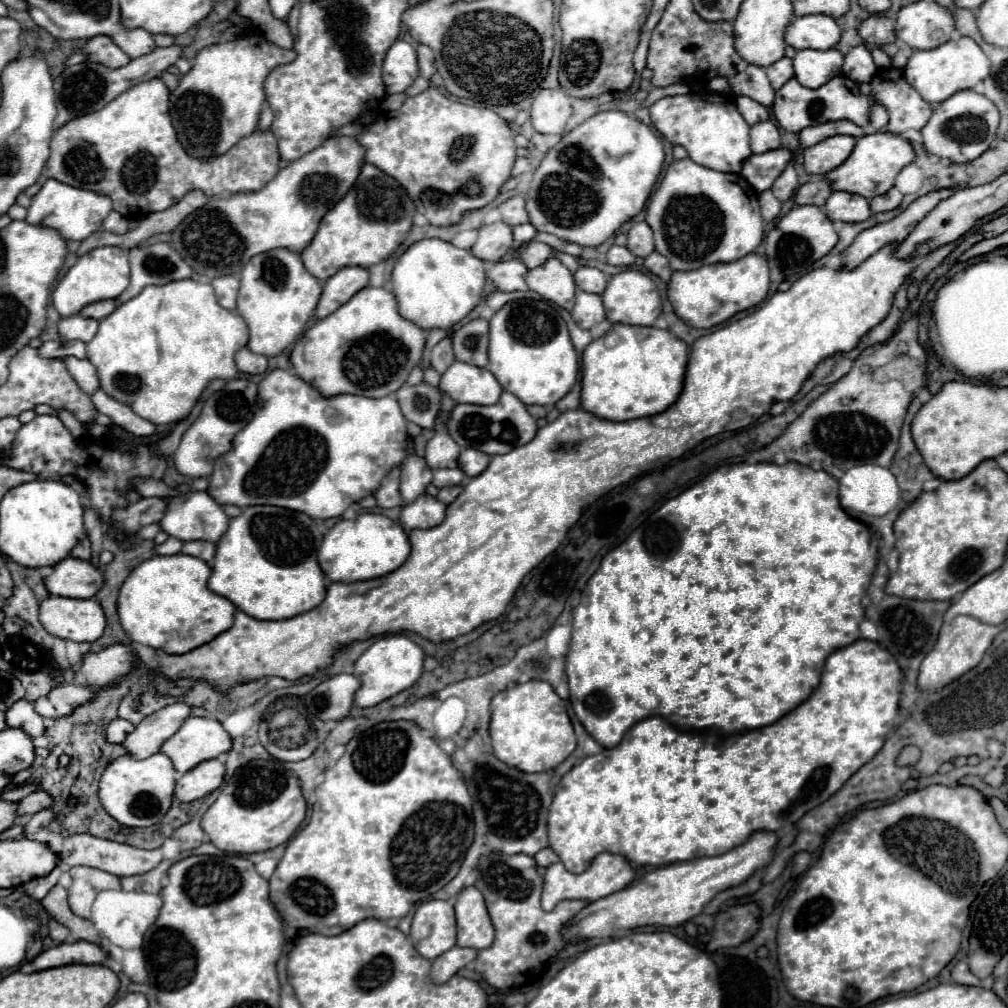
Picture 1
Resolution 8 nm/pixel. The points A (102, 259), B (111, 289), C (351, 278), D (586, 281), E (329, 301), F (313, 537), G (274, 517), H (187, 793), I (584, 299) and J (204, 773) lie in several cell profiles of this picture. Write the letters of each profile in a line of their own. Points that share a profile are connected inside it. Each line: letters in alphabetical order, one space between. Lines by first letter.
A B
C E
D
F G
H J
I

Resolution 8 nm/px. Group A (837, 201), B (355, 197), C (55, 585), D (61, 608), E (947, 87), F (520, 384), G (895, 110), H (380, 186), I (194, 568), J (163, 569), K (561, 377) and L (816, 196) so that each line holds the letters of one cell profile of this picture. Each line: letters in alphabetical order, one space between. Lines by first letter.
A
B H
C
D
E
F K
G
I J
L

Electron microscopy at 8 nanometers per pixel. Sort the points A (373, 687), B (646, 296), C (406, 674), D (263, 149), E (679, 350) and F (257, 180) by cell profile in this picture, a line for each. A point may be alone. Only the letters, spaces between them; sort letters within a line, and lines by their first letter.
A C
B
D F
E

